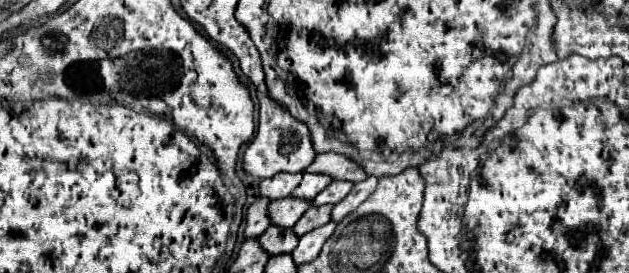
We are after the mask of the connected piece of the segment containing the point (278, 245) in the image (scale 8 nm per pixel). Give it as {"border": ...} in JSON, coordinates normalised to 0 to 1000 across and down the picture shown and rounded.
{"border":[[[428,828],[412,872],[415,908],[428,938],[444,938],[444,930],[463,930],[466,908],[472,901],[475,872],[466,857],[466,842],[447,842],[437,828]]]}

